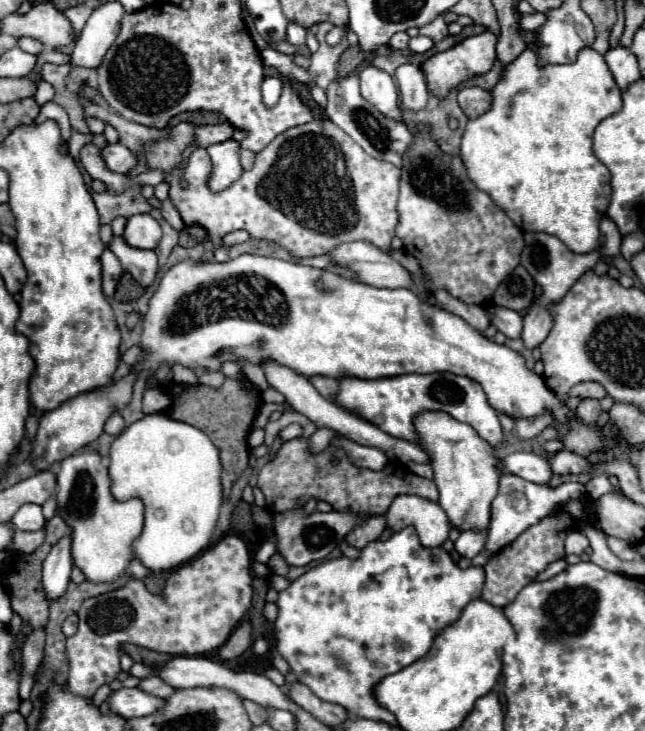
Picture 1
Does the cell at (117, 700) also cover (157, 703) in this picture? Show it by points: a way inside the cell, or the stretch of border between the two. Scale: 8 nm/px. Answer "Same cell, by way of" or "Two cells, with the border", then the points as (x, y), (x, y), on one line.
Same cell, by way of (136, 704)

